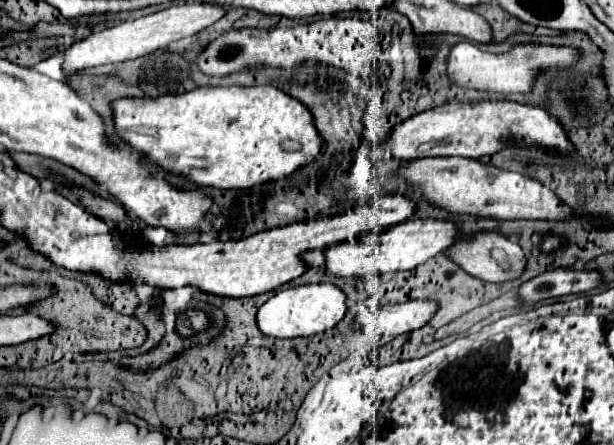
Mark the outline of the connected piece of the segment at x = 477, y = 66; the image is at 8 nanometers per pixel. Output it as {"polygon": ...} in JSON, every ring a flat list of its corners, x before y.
{"polygon":[[459,42,451,48,447,58,447,72,453,84,485,90,489,94,527,94,533,86,533,76,539,66,571,64,579,58,579,52,573,48,555,48,555,46,517,46,507,54,487,54,471,42]]}

